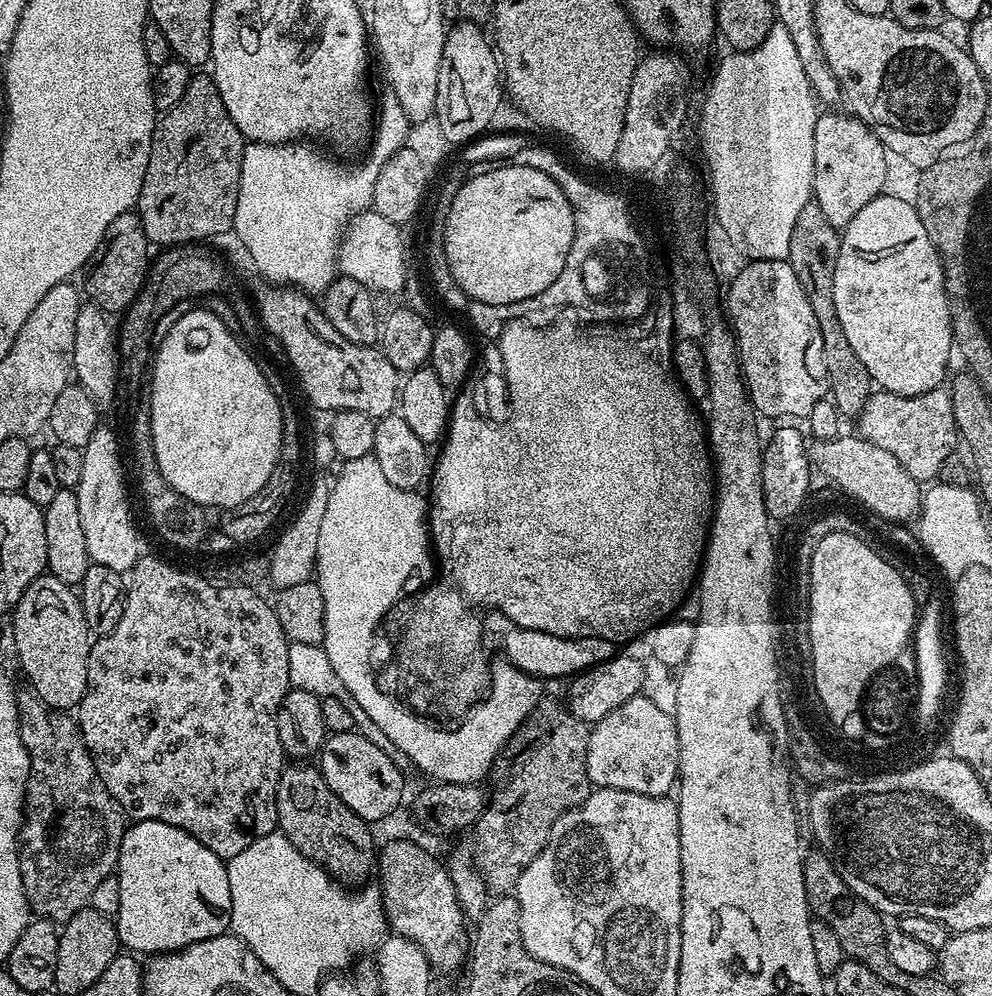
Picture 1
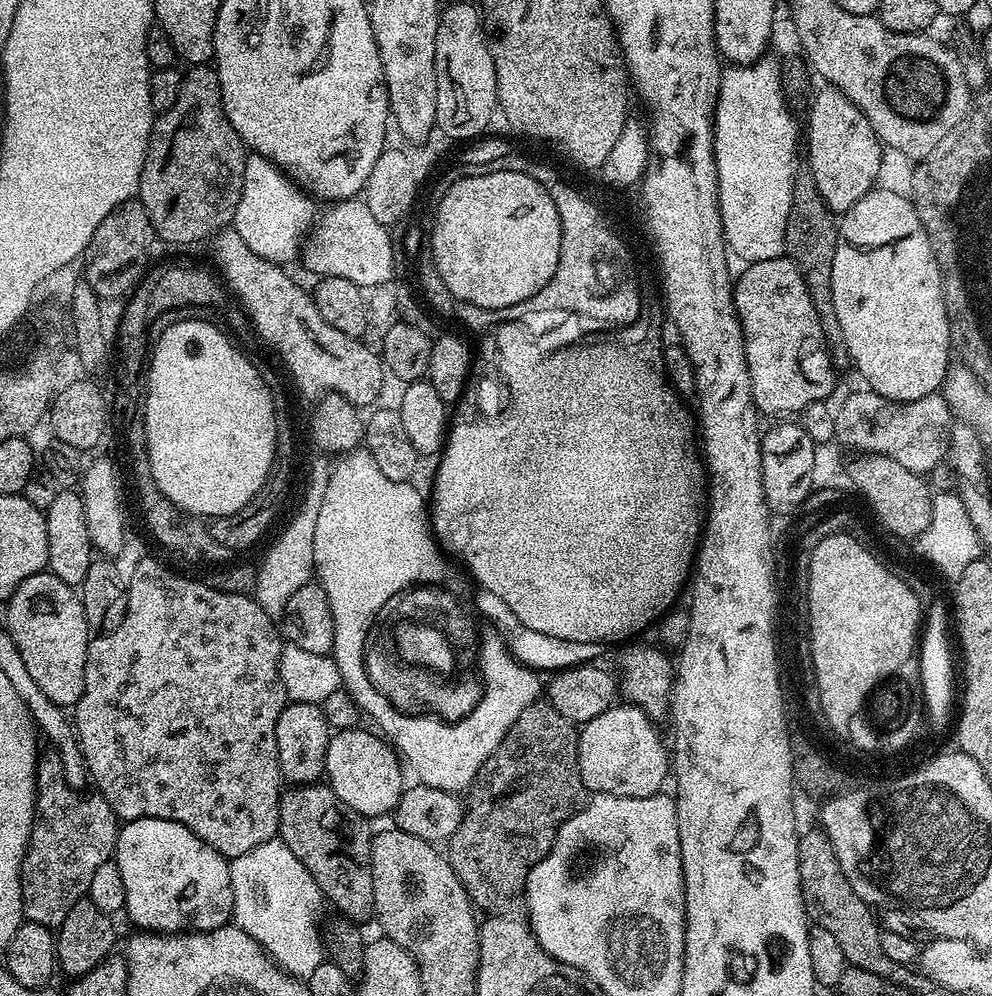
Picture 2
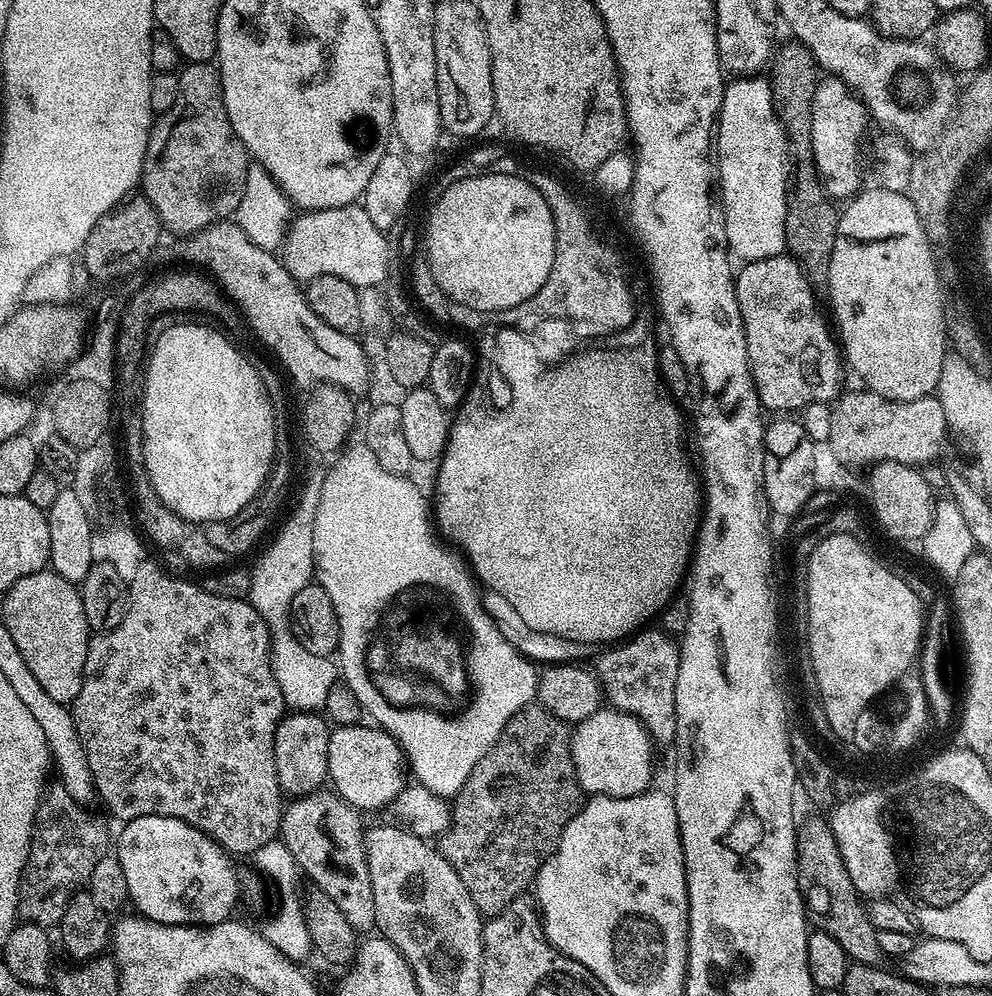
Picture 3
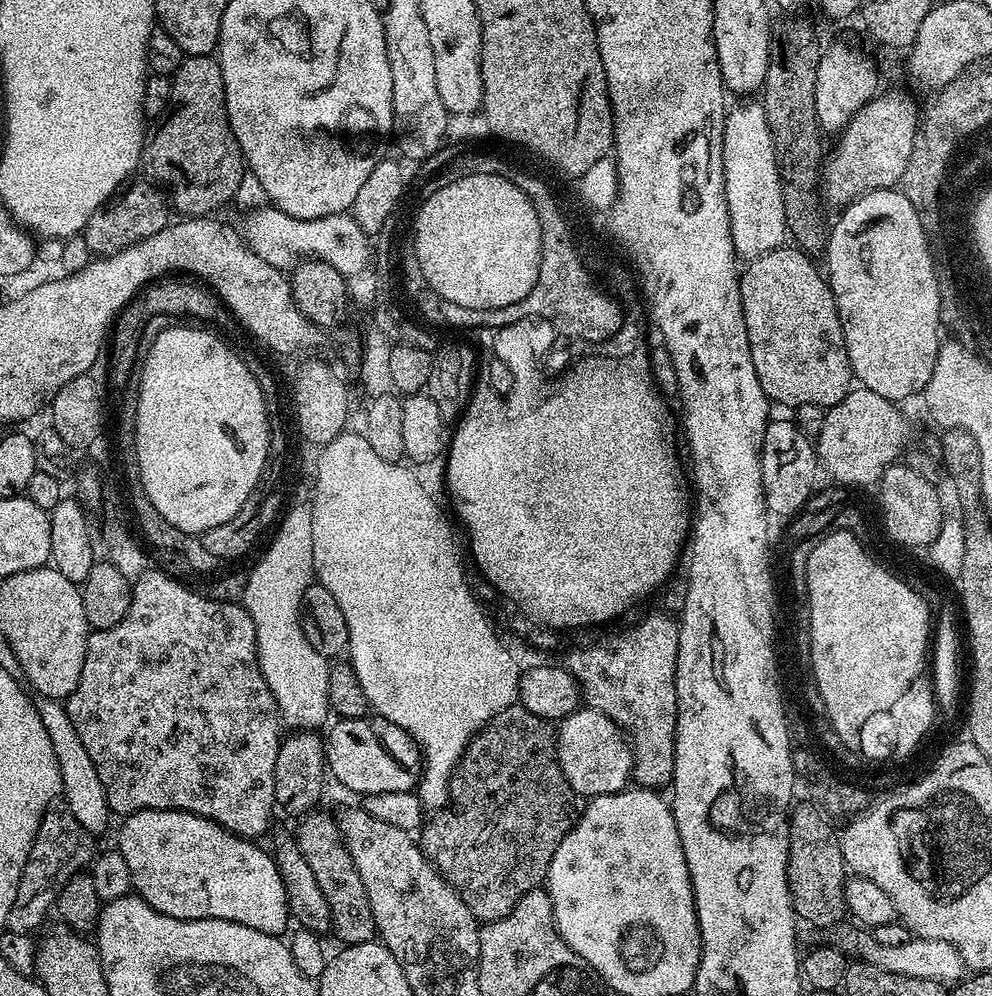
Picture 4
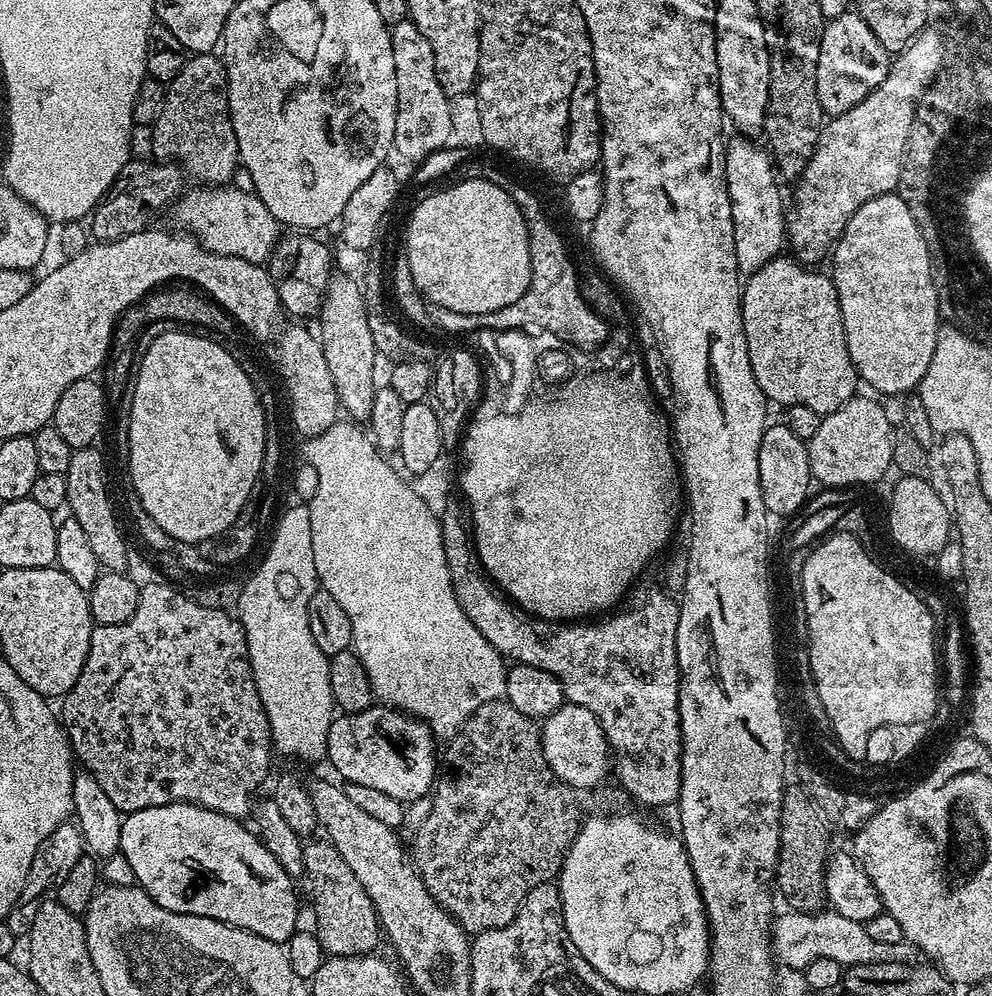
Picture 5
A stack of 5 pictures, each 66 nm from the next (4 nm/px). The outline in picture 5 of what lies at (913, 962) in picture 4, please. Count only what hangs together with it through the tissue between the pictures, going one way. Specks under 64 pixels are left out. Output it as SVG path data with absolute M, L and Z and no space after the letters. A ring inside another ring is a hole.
M788 910L785 916L777 915L770 928L770 948L775 959L788 968L803 970L818 958L834 958L839 964L873 964L887 960L909 959L910 948L907 943L883 944L874 942L866 934L864 925L831 910Z

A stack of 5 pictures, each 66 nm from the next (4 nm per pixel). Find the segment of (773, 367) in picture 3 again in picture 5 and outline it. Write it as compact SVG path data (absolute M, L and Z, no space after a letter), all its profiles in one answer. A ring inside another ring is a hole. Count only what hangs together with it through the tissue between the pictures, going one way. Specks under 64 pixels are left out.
M781 254L775 260L766 262L766 266L747 277L742 288L740 309L746 346L750 354L750 366L754 370L758 386L773 405L810 406L810 410L814 410L823 418L857 395L858 373L846 346L842 310L831 275L807 272L804 269L807 267L798 266L795 259L787 260L786 256Z

